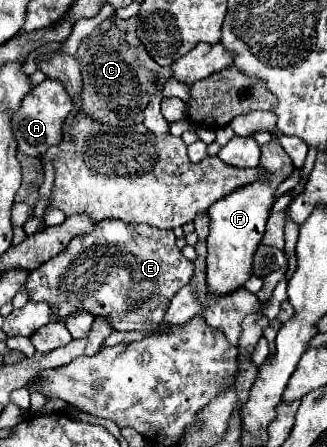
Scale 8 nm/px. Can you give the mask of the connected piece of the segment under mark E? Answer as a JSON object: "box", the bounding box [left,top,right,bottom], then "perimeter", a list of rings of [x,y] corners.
{"box":[26,220,194,330],"perimeter":[[[102,220],[96,232],[78,236],[64,252],[36,268],[26,290],[30,300],[46,302],[60,320],[90,312],[104,318],[112,330],[152,330],[162,324],[174,294],[192,280],[194,264],[174,244],[172,230],[158,230],[148,224],[126,224]]]}

